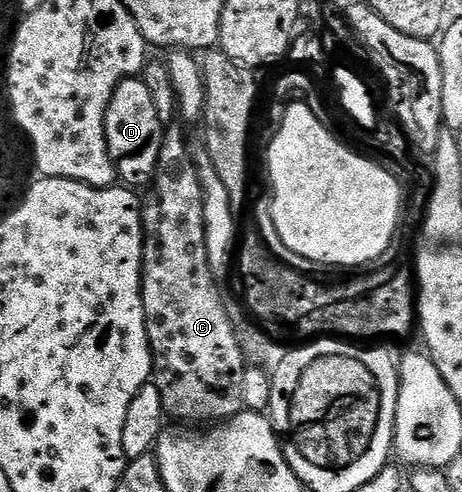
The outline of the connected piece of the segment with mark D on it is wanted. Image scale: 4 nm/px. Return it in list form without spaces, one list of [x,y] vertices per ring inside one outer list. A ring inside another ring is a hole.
[[[127,77],[113,91],[105,111],[107,153],[115,163],[118,180],[124,186],[150,186],[155,179],[157,159],[161,155],[165,127],[157,117],[156,104],[149,89],[139,77]]]

